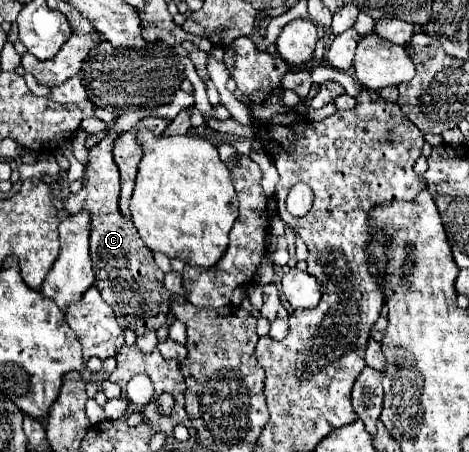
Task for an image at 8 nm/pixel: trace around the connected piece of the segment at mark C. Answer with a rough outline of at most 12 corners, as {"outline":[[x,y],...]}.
{"outline":[[114,141],[90,149],[68,215],[92,213],[96,287],[124,329],[166,323],[172,293],[118,209]]}

